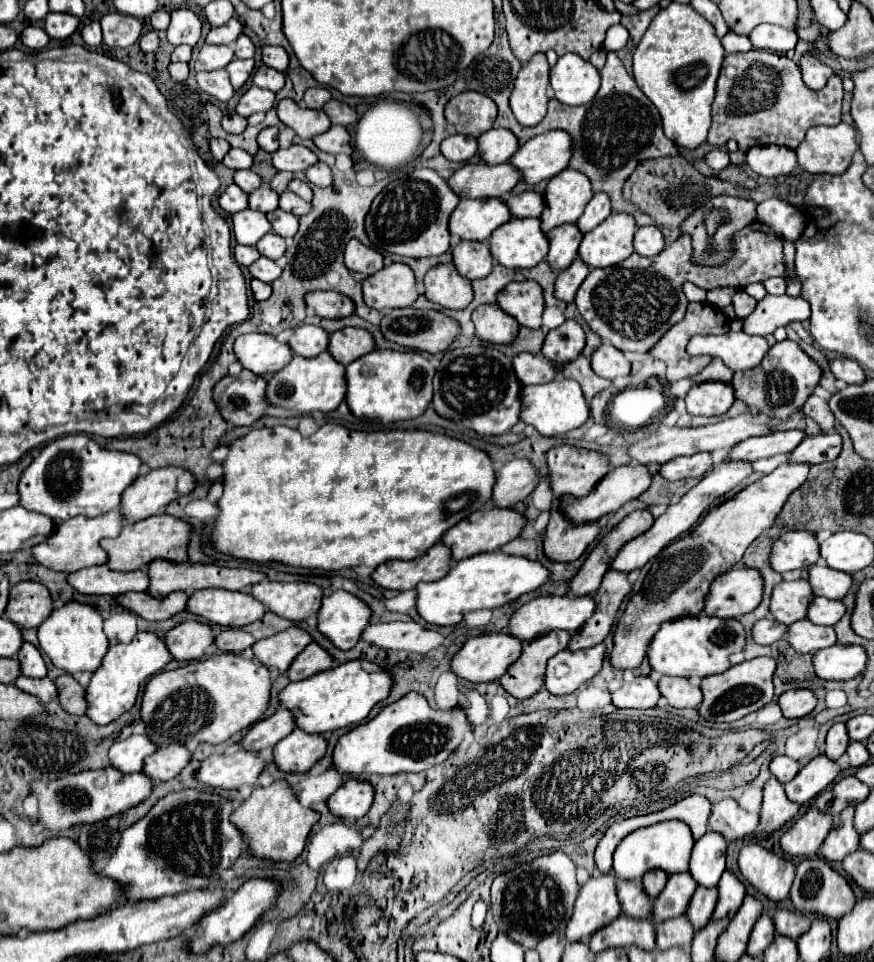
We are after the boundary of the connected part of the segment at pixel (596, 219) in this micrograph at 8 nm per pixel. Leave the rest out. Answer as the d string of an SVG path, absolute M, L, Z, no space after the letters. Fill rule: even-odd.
M596 193L590 199L590 203L586 205L580 219L576 221L576 227L580 229L580 233L588 233L596 225L600 225L608 215L610 215L610 199L608 199L608 195L606 193Z

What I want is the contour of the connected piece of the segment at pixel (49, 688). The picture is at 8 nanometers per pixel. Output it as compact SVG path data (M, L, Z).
M20 675L20 677L14 681L14 685L16 685L20 691L38 697L42 703L48 703L48 701L52 701L52 699L58 695L58 693L56 693L56 687L54 687L54 681L48 679L48 677L44 677L44 679L30 679L30 677Z

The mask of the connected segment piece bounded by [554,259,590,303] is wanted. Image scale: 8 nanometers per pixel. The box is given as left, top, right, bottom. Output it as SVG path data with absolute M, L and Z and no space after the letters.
M574 259L574 263L564 271L564 273L558 273L556 277L556 285L554 285L554 297L564 301L564 303L572 303L574 301L574 295L580 287L580 283L586 279L588 275L588 265L580 263L582 259Z

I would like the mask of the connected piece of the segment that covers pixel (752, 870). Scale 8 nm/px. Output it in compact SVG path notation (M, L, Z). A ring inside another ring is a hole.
M750 843L742 847L738 867L742 877L770 901L784 901L788 897L796 869L788 859Z

